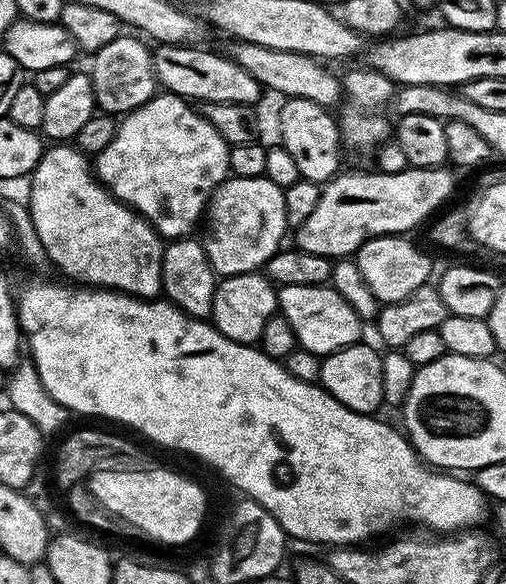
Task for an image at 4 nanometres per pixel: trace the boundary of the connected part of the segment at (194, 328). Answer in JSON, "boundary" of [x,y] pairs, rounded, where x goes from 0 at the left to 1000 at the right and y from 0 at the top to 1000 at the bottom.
{"boundary":[[[123,481],[117,483],[85,483],[79,490],[53,490],[40,500],[40,503],[38,500],[34,503],[34,536],[38,558],[43,565],[43,577],[49,580],[51,598],[61,598],[61,606],[57,606],[59,618],[69,622],[71,634],[79,640],[81,658],[85,658],[89,666],[95,668],[97,678],[113,687],[115,692],[125,693],[126,699],[138,705],[146,705],[148,709],[190,709],[196,716],[221,716],[227,723],[245,723],[247,728],[261,729],[267,736],[277,736],[287,748],[300,750],[302,755],[316,757],[322,764],[340,764],[346,771],[364,771],[366,776],[379,777],[381,783],[395,784],[401,791],[411,791],[429,810],[443,812],[443,815],[449,817],[468,837],[482,839],[482,842],[488,844],[482,848],[486,848],[494,858],[506,860],[524,868],[524,872],[528,872],[532,878],[551,892],[555,904],[577,923],[593,921],[599,928],[632,928],[632,932],[638,933],[638,938],[668,938],[674,935],[702,938],[711,932],[723,930],[717,926],[721,926],[725,920],[741,921],[747,914],[757,914],[763,908],[773,908],[779,901],[792,899],[794,894],[814,894],[814,897],[820,899],[814,902],[842,904],[846,909],[866,911],[875,918],[889,918],[901,911],[953,902],[953,894],[958,892],[960,887],[966,887],[966,854],[962,848],[949,842],[947,834],[939,830],[937,824],[923,820],[921,825],[921,822],[915,820],[921,817],[901,815],[897,810],[877,808],[868,801],[854,801],[830,784],[828,776],[820,771],[820,765],[814,764],[810,750],[804,748],[794,735],[783,733],[783,736],[779,736],[769,724],[755,723],[755,719],[749,717],[749,712],[708,709],[690,699],[682,699],[682,692],[674,692],[656,675],[652,675],[650,670],[638,666],[636,661],[628,658],[603,658],[595,651],[583,649],[581,644],[571,644],[571,637],[561,627],[557,627],[557,623],[542,613],[524,610],[518,599],[506,596],[502,591],[453,582],[415,550],[399,545],[379,545],[375,538],[362,536],[360,531],[352,531],[344,521],[328,514],[265,510],[259,503],[237,503],[233,497],[206,497],[202,493],[182,493],[162,486],[126,486]]]}

